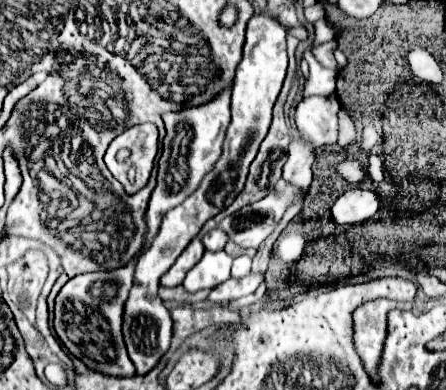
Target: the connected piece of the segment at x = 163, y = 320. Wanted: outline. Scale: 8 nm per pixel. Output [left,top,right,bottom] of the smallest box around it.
[123,16,289,374]

